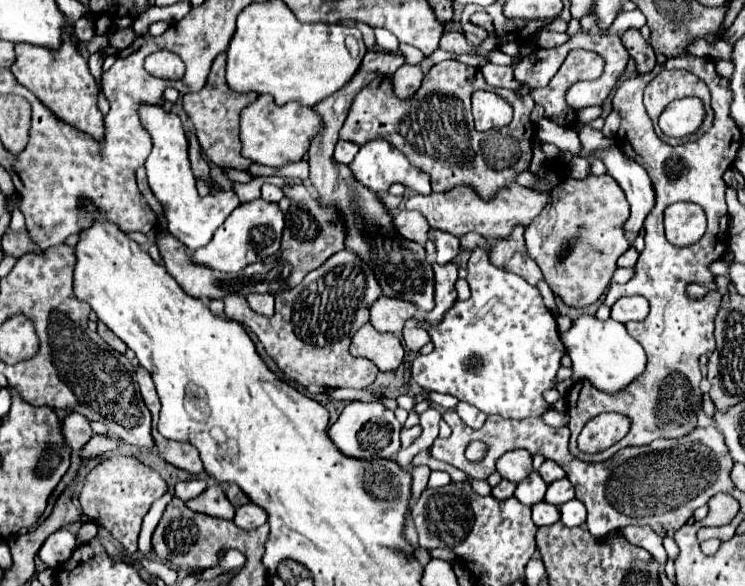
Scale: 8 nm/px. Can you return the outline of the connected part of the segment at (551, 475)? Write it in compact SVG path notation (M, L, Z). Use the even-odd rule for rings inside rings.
M545 460L543 466L539 468L539 474L541 474L541 478L543 478L547 484L551 484L553 480L565 478L565 470L563 470L557 462L553 462L553 460Z

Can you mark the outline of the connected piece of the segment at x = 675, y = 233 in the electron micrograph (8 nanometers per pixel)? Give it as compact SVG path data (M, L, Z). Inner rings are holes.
M675 202L665 210L665 236L671 244L689 246L705 232L703 208L693 202Z

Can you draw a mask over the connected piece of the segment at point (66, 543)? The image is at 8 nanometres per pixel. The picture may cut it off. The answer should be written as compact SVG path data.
M61 528L57 532L53 532L45 544L41 546L39 550L39 558L51 566L51 568L59 568L63 562L67 562L73 554L73 550L77 548L77 542L75 542L75 534L71 534L69 530Z

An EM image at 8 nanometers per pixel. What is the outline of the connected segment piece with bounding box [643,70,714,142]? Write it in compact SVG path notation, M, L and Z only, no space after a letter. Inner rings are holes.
M671 70L671 72L659 72L649 86L645 88L645 108L647 114L651 116L655 132L661 140L671 140L671 136L663 136L658 125L659 114L665 110L665 106L677 98L685 98L685 96L697 96L700 98L706 109L706 118L701 128L694 134L694 140L702 136L711 128L713 124L713 110L710 106L711 95L707 90L707 84L703 80L699 80L695 74L687 74L683 70Z

